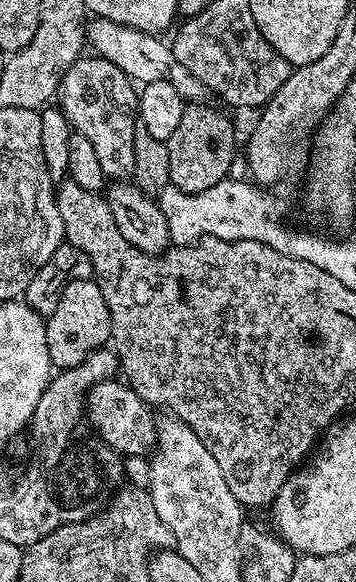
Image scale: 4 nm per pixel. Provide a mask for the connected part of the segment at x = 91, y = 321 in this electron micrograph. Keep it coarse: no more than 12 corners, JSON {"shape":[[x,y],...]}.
{"shape":[[96,279],[63,290],[45,320],[50,365],[79,366],[111,340]]}

